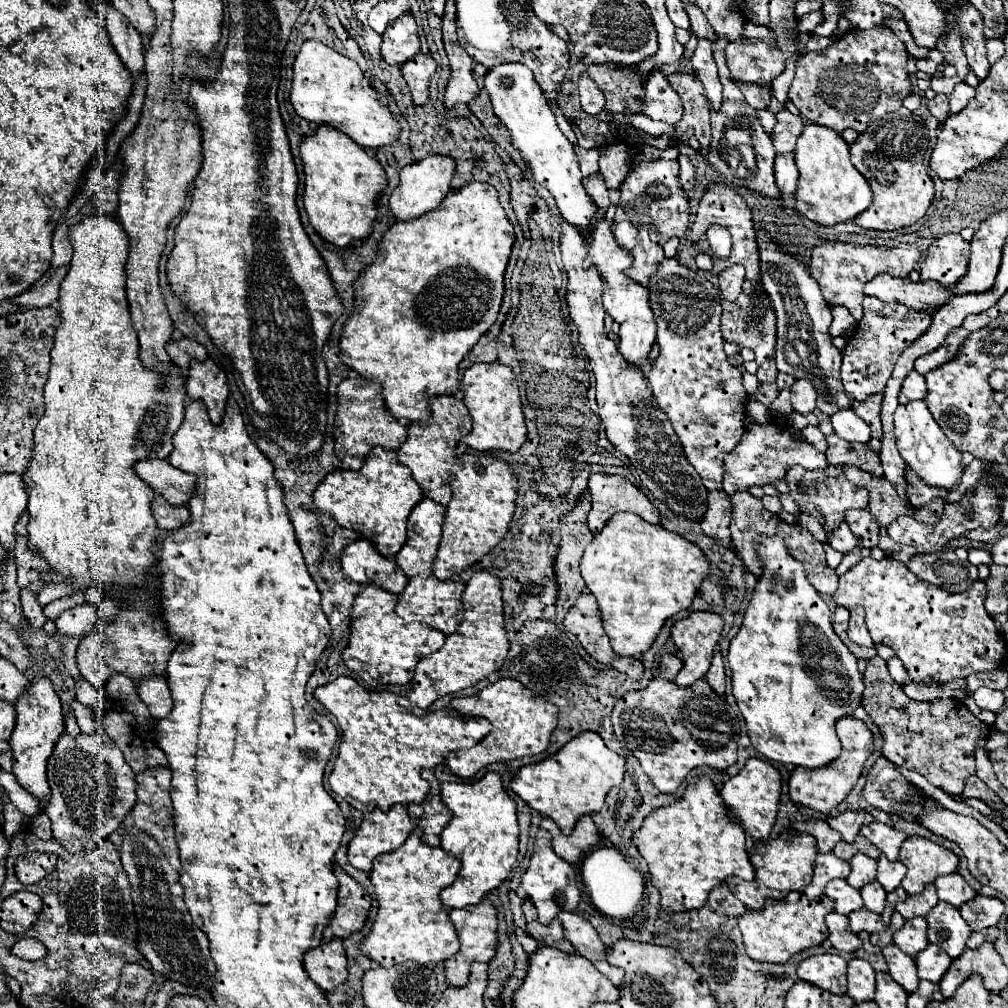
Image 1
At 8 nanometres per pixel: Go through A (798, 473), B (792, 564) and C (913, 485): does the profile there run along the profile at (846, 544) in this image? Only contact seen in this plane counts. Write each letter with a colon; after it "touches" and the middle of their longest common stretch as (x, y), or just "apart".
A: touches (836, 527)
B: apart
C: apart

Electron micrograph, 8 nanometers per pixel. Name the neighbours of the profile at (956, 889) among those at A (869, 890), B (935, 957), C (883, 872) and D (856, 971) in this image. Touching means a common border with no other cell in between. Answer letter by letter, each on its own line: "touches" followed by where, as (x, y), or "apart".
A: apart
B: apart
C: apart
D: apart

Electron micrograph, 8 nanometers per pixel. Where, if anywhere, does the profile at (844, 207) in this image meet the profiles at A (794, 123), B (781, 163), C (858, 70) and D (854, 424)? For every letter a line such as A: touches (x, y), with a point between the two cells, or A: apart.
A: touches (798, 137)
B: touches (797, 172)
C: touches (824, 126)
D: apart

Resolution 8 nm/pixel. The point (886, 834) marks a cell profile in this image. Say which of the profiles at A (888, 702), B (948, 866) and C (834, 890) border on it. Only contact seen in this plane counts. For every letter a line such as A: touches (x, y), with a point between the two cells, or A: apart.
A: apart
B: touches (900, 847)
C: apart

